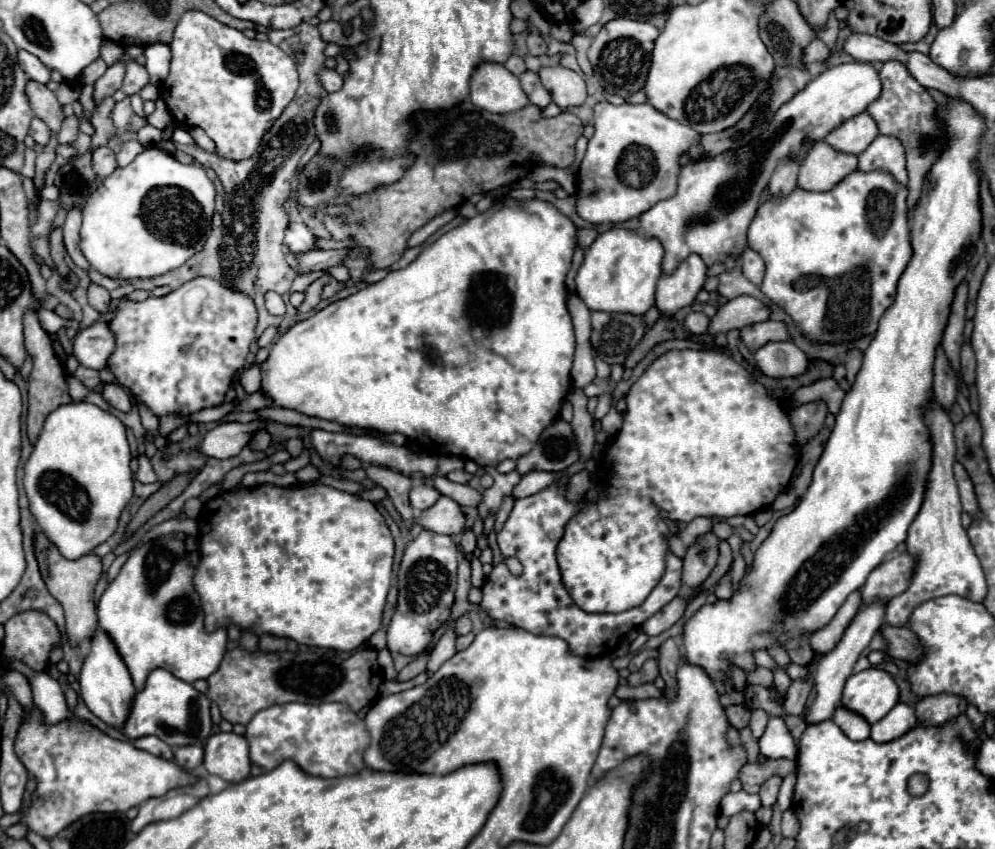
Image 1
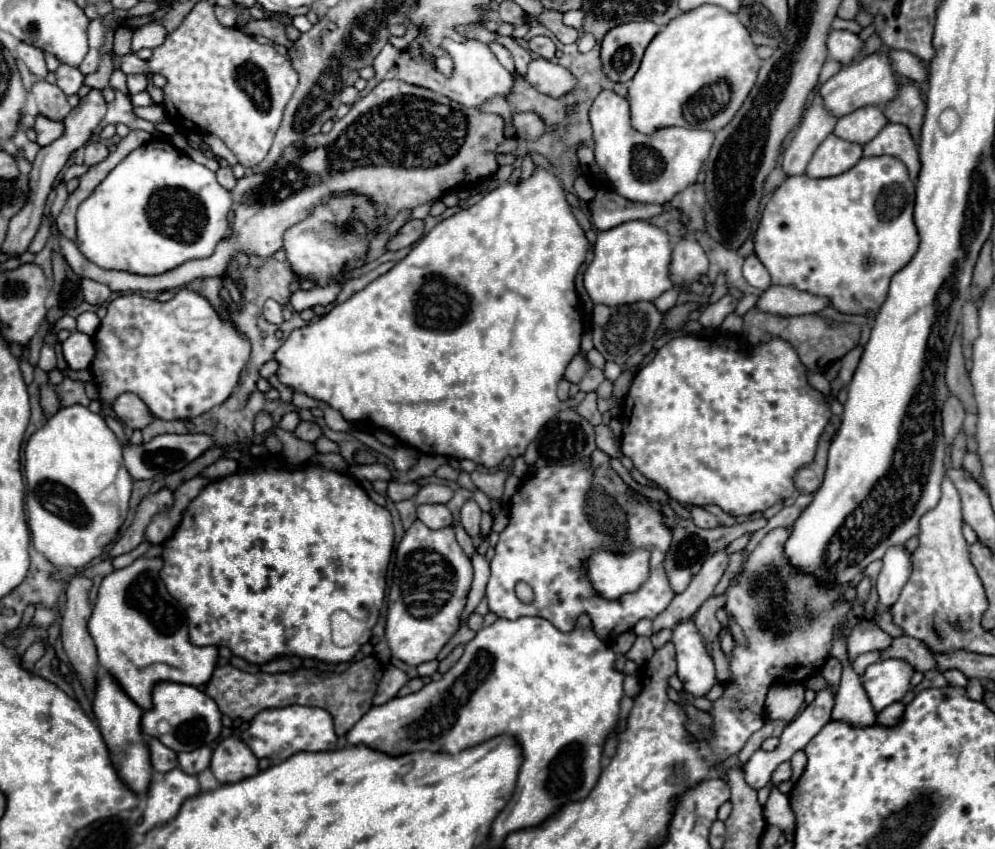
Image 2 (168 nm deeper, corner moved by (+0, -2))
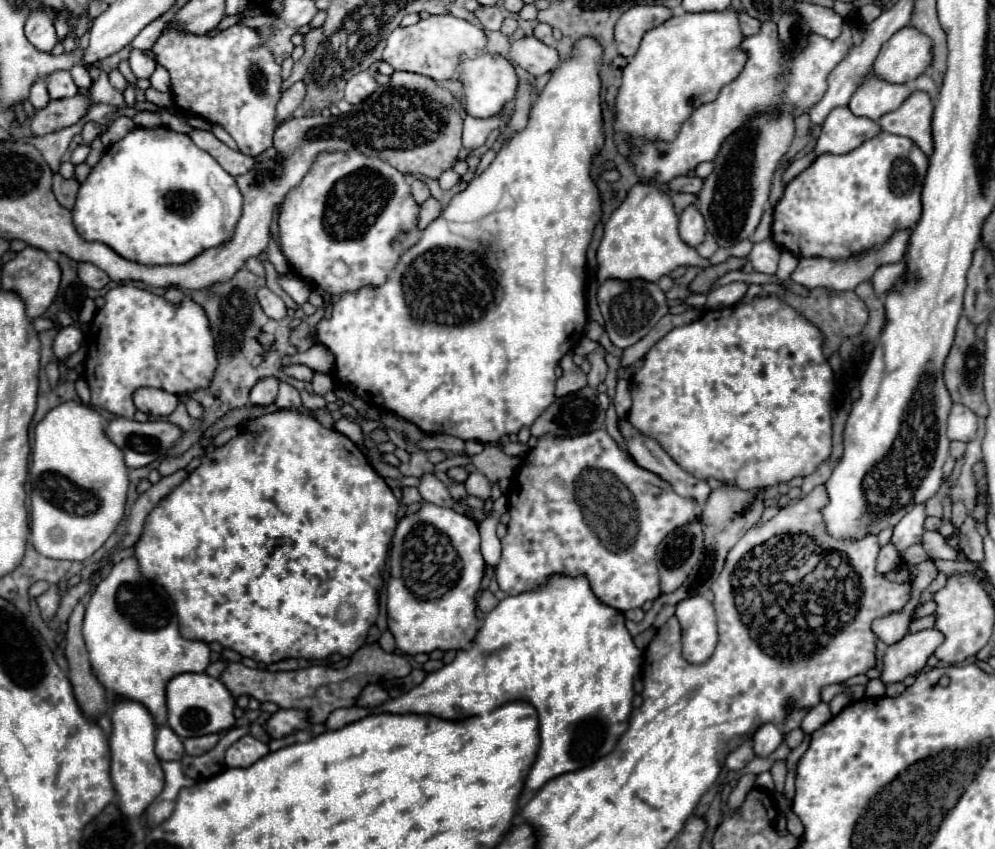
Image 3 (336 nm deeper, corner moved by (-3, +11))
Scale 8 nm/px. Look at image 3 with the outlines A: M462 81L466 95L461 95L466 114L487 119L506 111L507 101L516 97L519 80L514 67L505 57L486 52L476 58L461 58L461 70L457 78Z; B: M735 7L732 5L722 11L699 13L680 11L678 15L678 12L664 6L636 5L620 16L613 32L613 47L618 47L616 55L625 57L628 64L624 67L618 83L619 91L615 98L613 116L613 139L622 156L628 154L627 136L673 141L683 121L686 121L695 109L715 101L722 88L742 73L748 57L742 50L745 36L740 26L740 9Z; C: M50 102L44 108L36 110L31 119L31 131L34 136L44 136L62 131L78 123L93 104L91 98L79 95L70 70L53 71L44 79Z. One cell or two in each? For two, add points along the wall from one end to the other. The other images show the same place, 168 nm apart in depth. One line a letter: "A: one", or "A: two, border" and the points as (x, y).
A: one
B: two, border (675, 12), (651, 28), (641, 38), (637, 50), (628, 60)
C: two, border (78, 94), (64, 97), (50, 100)

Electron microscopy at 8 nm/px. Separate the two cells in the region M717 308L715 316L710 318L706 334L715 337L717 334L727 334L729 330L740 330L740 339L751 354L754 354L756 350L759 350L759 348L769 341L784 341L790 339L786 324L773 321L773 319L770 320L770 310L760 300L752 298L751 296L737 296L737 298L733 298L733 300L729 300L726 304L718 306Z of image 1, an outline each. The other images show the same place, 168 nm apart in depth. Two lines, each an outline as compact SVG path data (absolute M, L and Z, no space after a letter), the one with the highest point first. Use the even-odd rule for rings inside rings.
M748 295L737 296L717 308L706 330L709 336L742 330L770 318L770 310L760 300Z
M773 319L751 324L751 326L747 326L740 331L740 339L751 354L754 354L756 350L759 350L759 348L769 341L784 341L790 339L786 324L773 321Z

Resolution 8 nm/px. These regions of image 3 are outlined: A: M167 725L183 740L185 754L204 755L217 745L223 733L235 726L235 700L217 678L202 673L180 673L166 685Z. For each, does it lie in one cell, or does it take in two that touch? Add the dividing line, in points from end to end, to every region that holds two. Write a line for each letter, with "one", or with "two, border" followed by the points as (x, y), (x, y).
A: two, border (219, 734), (201, 734), (186, 737), (183, 740)

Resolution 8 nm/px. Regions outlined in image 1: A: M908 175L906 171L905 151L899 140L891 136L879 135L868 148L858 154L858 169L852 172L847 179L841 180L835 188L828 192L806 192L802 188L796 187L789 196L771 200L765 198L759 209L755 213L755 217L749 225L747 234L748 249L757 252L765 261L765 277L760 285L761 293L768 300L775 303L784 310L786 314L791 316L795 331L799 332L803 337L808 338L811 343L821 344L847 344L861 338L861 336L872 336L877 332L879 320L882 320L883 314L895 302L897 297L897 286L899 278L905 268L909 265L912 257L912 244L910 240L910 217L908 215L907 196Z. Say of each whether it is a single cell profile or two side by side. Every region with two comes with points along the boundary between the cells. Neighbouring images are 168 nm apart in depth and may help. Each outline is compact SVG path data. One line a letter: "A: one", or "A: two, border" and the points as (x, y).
A: two, border (858, 170), (884, 171), (905, 187)

